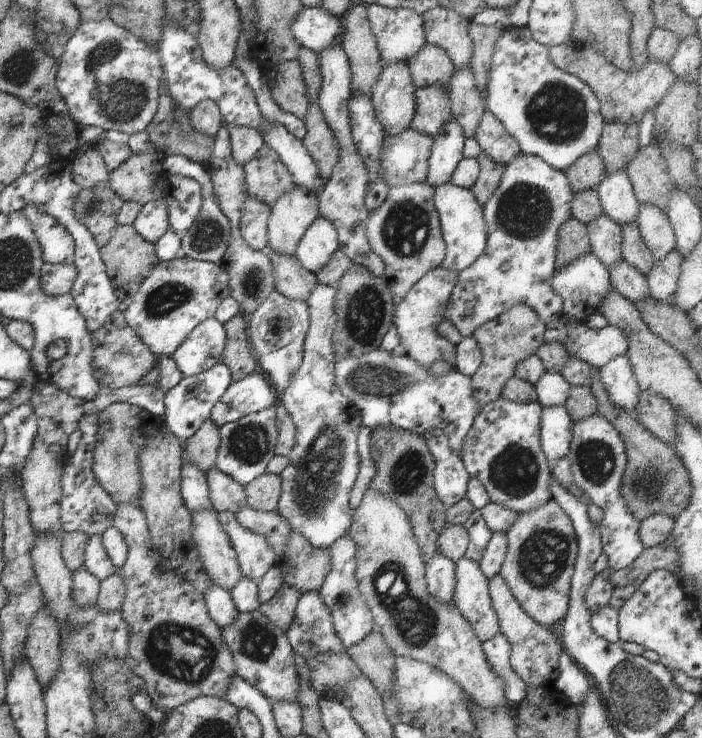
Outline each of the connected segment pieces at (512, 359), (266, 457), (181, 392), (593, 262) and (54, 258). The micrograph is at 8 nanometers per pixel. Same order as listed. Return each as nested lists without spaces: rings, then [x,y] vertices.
[[[515,304],[508,312],[487,322],[474,331],[473,337],[483,354],[480,368],[471,376],[474,400],[480,407],[500,398],[507,380],[515,376],[515,369],[536,351],[543,343],[546,325],[540,317],[525,304]]]
[[[276,407],[250,413],[236,422],[225,424],[219,427],[219,433],[221,443],[217,450],[215,467],[244,487],[257,476],[267,472],[268,463],[275,455],[279,433]]]
[[[222,362],[196,376],[184,377],[174,388],[166,392],[163,398],[167,430],[182,441],[190,438],[202,423],[208,420],[212,408],[228,390],[232,381],[230,369]]]
[[[592,252],[578,257],[567,267],[555,271],[551,276],[551,287],[562,299],[562,314],[580,322],[586,320],[588,308],[594,308],[594,312],[601,312],[603,298],[613,290],[609,270]]]
[[[32,205],[22,210],[30,223],[42,249],[44,263],[69,265],[74,260],[75,242],[70,233],[48,213],[39,211]]]

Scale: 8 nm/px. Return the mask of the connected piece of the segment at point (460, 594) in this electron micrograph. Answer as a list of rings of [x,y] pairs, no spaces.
[[[462,557],[455,562],[454,604],[472,625],[476,636],[489,641],[499,633],[499,618],[489,595],[489,581],[477,562]]]

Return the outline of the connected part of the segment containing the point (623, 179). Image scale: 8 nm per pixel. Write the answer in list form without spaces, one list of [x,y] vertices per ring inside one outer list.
[[[624,170],[606,174],[596,192],[599,194],[604,214],[616,224],[622,226],[637,222],[641,204]]]

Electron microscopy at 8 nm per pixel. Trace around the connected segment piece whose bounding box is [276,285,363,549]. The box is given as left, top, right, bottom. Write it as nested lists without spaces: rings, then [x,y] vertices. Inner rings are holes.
[[[318,285],[305,302],[309,310],[309,329],[303,344],[303,361],[292,377],[290,386],[281,394],[280,402],[286,407],[294,421],[297,433],[296,444],[288,454],[289,468],[281,474],[281,495],[278,498],[278,514],[286,520],[291,532],[305,536],[312,547],[328,549],[340,537],[348,534],[352,524],[352,509],[349,496],[359,475],[360,457],[357,438],[362,428],[362,417],[358,409],[339,391],[335,381],[332,335],[336,322],[335,286]]]

